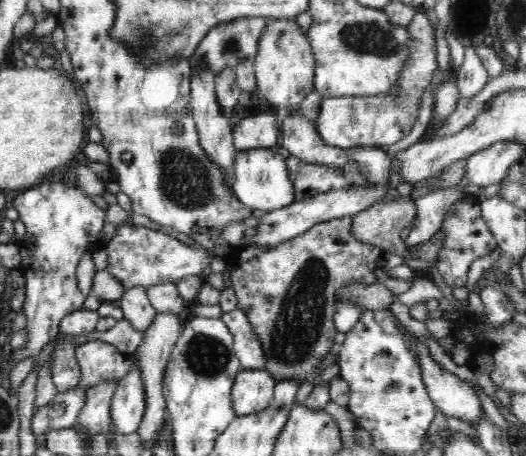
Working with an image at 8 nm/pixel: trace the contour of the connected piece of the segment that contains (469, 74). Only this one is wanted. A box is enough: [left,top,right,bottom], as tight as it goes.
[453,49,490,100]

